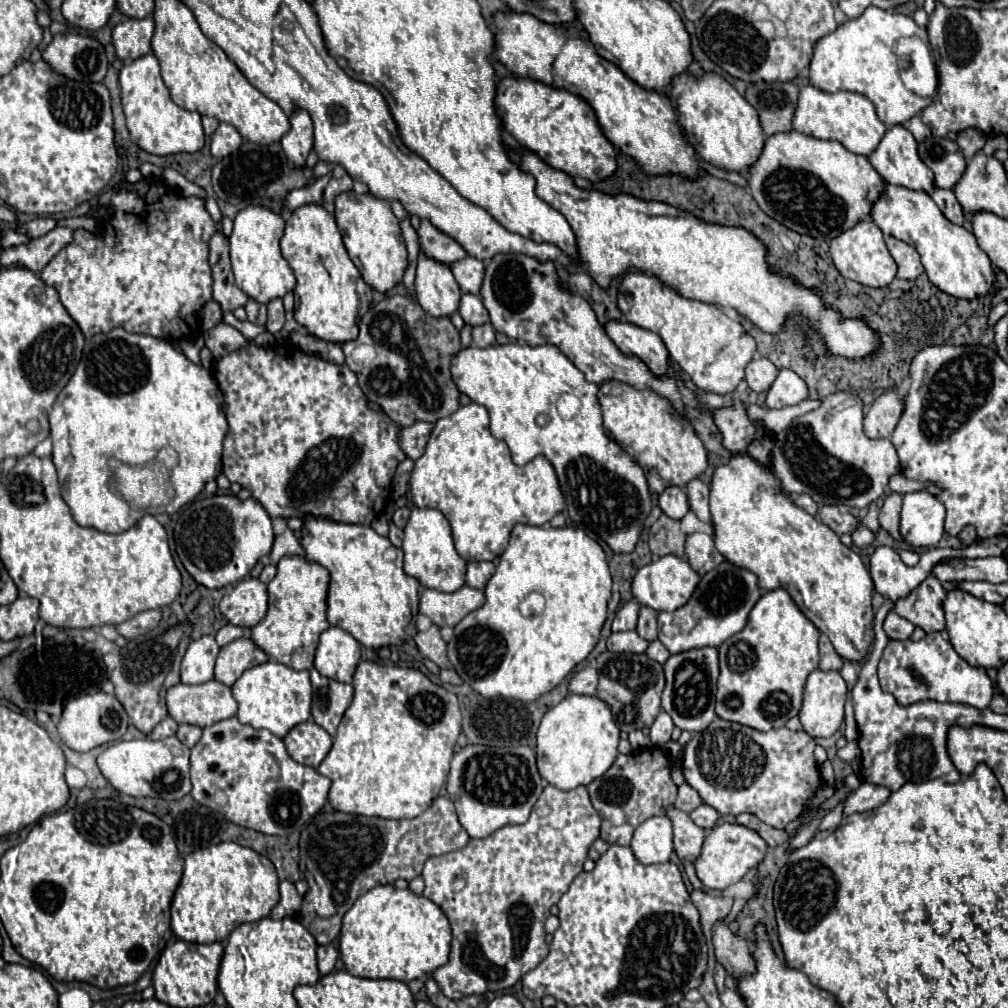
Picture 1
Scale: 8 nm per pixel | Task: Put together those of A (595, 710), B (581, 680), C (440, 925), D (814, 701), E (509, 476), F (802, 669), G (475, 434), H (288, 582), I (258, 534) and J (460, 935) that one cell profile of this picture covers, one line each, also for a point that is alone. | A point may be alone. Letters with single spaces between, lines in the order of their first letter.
A
B
C
D
E G
F
H
I
J

